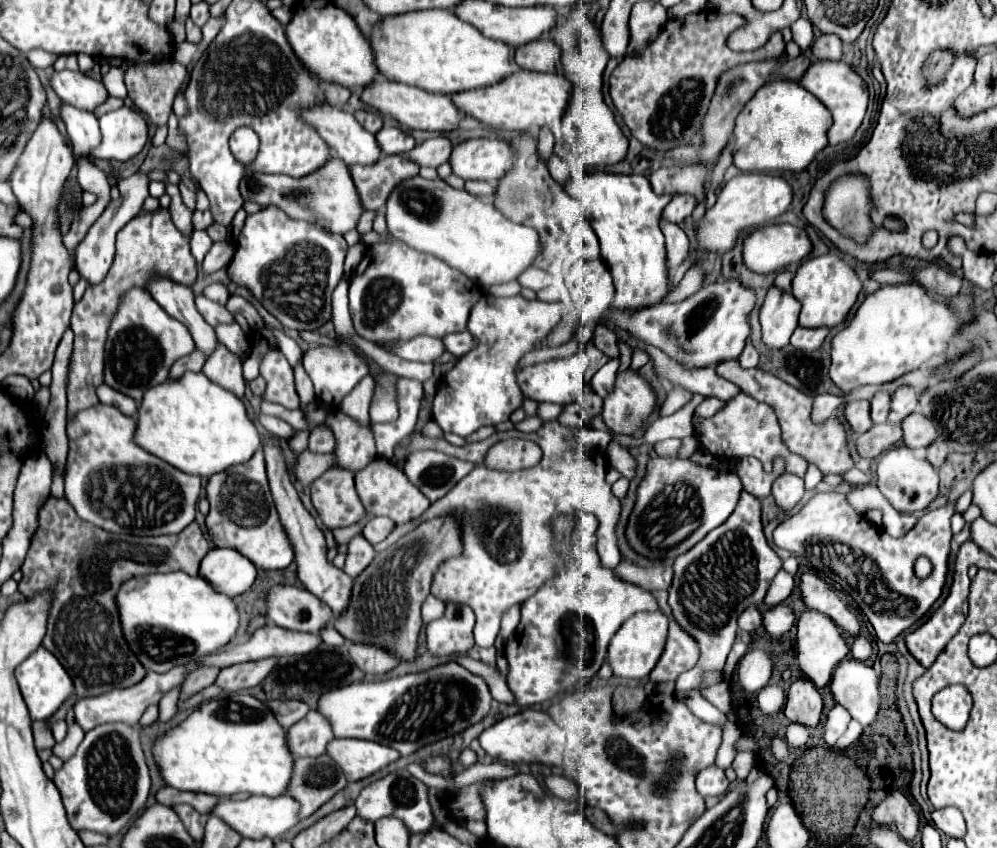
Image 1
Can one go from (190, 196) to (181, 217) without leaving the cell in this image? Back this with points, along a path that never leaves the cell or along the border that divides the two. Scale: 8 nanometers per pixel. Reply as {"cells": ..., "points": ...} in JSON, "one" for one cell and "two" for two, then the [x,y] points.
{"cells":"two","points":[[178,186],[181,192],[181,197],[183,199],[183,204],[185,204],[185,206],[189,208],[191,212],[193,212]]}

